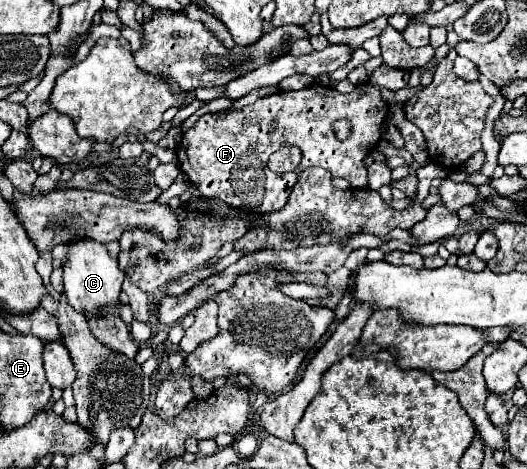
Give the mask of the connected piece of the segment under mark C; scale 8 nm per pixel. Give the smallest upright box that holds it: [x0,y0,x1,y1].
[63,241,123,317]

